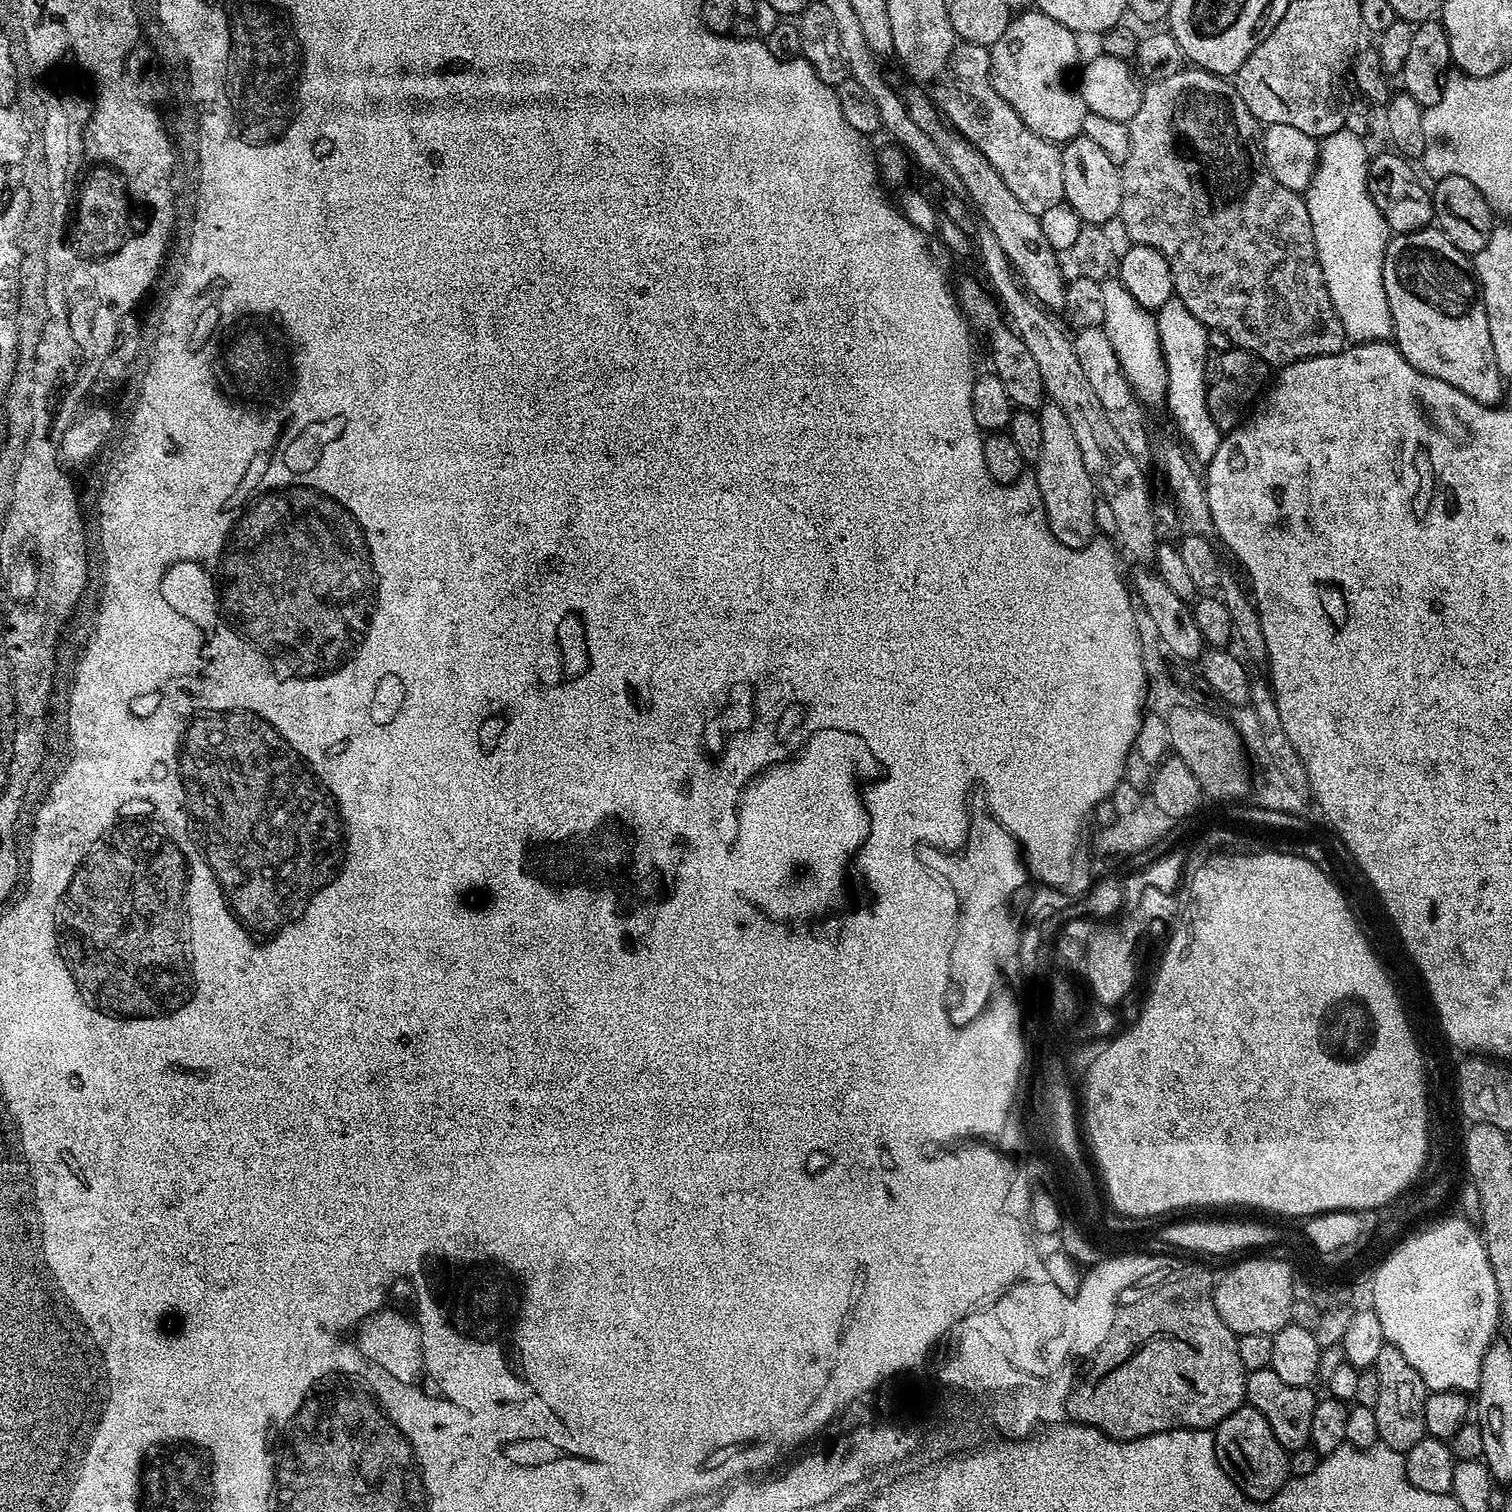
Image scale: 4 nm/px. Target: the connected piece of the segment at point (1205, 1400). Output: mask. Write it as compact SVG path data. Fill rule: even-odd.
M1200 1276L1167 1280L1145 1291L1140 1301L1119 1309L1106 1342L1092 1355L1096 1359L1096 1368L1092 1368L1096 1372L1096 1392L1088 1392L1088 1412L1071 1412L1111 1432L1114 1440L1137 1440L1175 1428L1212 1430L1246 1400L1246 1373L1238 1354L1238 1337L1218 1314L1212 1297L1213 1281Z

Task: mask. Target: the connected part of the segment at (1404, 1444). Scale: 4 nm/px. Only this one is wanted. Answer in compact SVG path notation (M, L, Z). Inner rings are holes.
M1384 1343L1374 1365L1378 1376L1379 1395L1376 1404L1376 1417L1378 1418L1378 1434L1380 1444L1395 1452L1407 1453L1412 1447L1417 1446L1426 1433L1426 1398L1429 1390L1422 1382L1422 1374L1406 1362L1402 1350L1393 1344Z

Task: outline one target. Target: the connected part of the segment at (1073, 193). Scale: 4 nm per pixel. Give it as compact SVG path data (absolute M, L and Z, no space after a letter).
M1078 135L1069 140L1067 144L1060 148L1062 158L1062 186L1064 187L1064 200L1080 215L1085 225L1100 224L1107 225L1108 221L1119 217L1122 206L1122 182L1120 181L1120 169L1114 162L1110 162L1110 157L1102 151L1099 146L1090 142L1090 138Z

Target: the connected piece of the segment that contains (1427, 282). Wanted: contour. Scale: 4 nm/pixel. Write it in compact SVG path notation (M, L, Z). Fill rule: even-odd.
M1435 226L1393 235L1386 246L1382 282L1390 302L1394 343L1400 353L1422 374L1450 382L1479 404L1501 403L1506 381L1494 358L1490 322L1484 309L1478 281L1464 269L1469 253L1458 250Z

